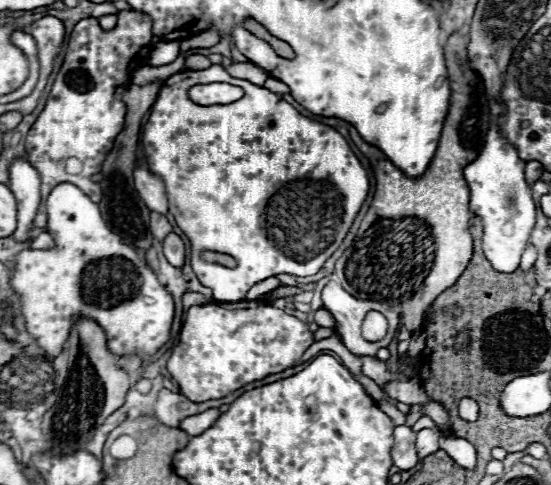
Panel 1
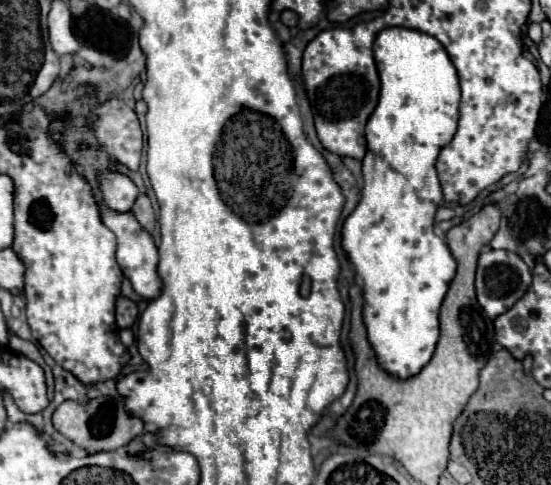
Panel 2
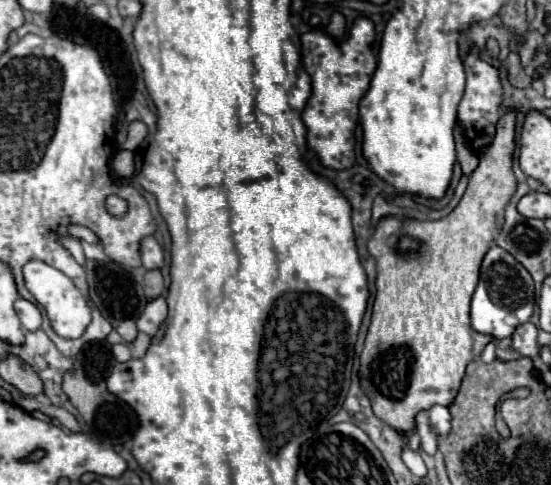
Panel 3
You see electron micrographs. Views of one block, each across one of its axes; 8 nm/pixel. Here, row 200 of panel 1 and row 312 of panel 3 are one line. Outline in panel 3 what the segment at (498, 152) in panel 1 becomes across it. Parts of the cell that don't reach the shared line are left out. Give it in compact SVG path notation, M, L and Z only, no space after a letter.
M492 246L482 260L480 282L472 296L470 318L472 318L474 330L482 332L482 334L492 334L498 340L510 338L520 324L530 320L532 312L534 312L532 276L518 260L514 260L512 254L508 254L500 246Z

